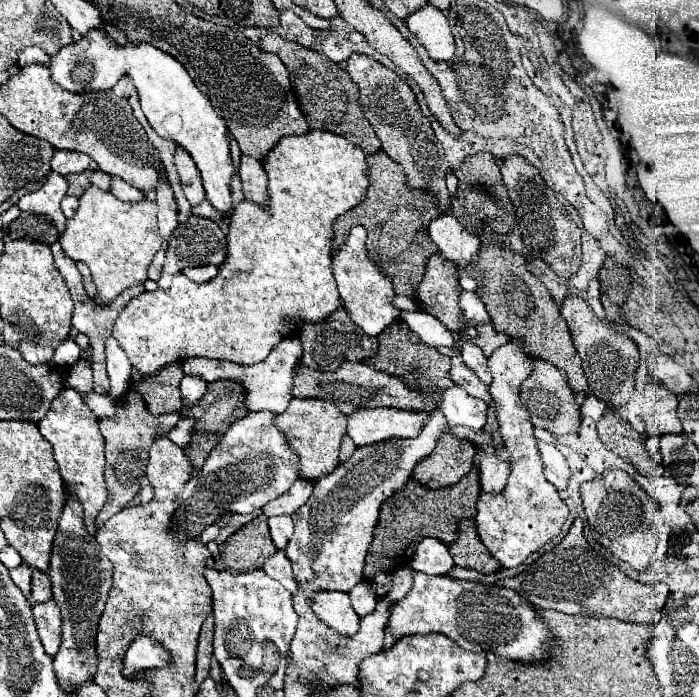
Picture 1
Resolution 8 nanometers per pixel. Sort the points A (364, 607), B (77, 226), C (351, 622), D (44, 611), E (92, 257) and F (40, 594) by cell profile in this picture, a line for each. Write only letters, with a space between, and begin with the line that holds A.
A
B E
C
D
F

